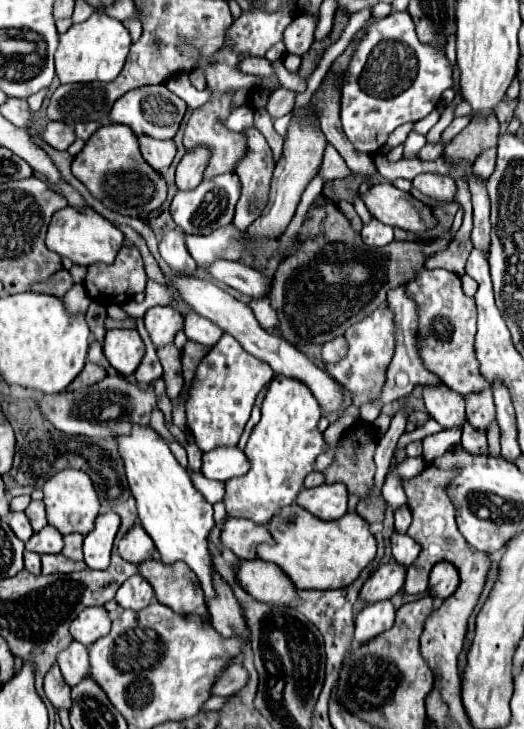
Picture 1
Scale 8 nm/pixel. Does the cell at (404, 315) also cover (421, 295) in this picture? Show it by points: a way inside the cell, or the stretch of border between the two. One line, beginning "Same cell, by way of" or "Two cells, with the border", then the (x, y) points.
Two cells, with the border (404, 285), (405, 294), (416, 304), (416, 311), (418, 316), (417, 338), (420, 342), (419, 356), (421, 357), (424, 366)

